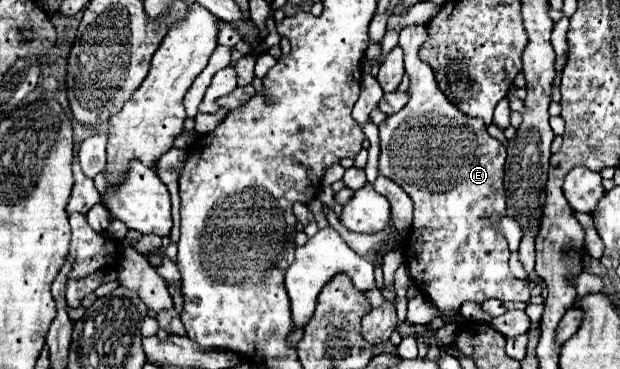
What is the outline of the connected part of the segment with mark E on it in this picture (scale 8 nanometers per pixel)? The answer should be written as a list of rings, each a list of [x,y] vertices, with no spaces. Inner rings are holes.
[[[409,25],[399,33],[399,45],[403,49],[405,73],[409,75],[409,103],[395,115],[387,117],[379,125],[381,159],[379,173],[391,177],[413,199],[413,231],[407,237],[403,255],[411,271],[413,283],[423,291],[431,303],[441,311],[445,323],[455,323],[459,307],[465,301],[483,303],[489,297],[501,301],[529,301],[529,285],[519,281],[509,271],[509,249],[503,235],[497,233],[497,223],[505,215],[505,189],[503,189],[503,165],[505,147],[493,139],[483,121],[459,113],[455,105],[439,93],[435,85],[433,69],[419,59],[419,47],[427,39],[425,25]]]

